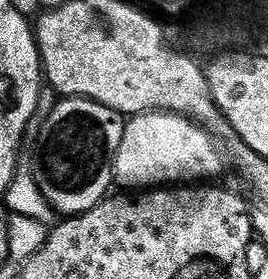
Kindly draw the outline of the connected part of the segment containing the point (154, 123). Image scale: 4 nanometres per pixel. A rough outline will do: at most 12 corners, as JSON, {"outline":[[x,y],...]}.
{"outline":[[169,110],[125,121],[120,188],[208,180],[224,158],[205,127]]}

